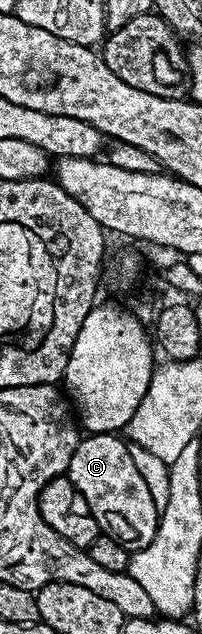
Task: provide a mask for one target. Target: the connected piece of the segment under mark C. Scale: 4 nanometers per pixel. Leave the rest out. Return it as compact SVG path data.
M107 432L92 433L78 439L75 454L71 454L67 475L79 494L83 494L89 512L102 533L115 538L132 554L146 548L151 538L155 538L159 504L151 498L148 488L138 486L141 468L135 466L130 445L119 437L121 436Z

